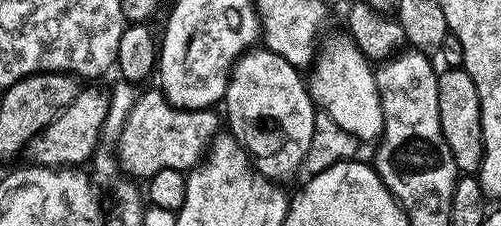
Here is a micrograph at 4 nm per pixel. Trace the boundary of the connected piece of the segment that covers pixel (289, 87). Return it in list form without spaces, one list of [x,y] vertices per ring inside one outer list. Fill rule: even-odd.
[[[250,49],[238,56],[234,66],[230,68],[230,80],[226,86],[226,98],[224,100],[224,119],[230,122],[229,134],[245,149],[250,156],[254,170],[266,179],[283,181],[295,170],[301,168],[306,160],[308,144],[312,141],[312,129],[316,108],[314,99],[310,95],[310,88],[303,72],[293,67],[284,57],[265,49]]]

